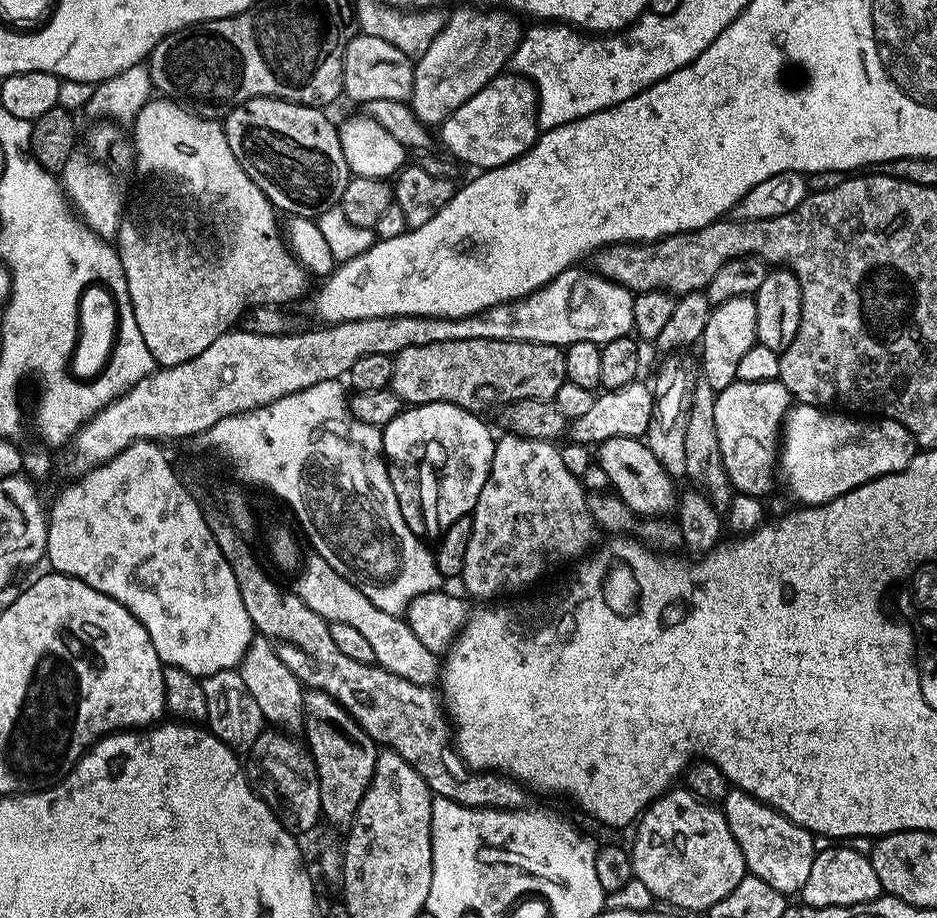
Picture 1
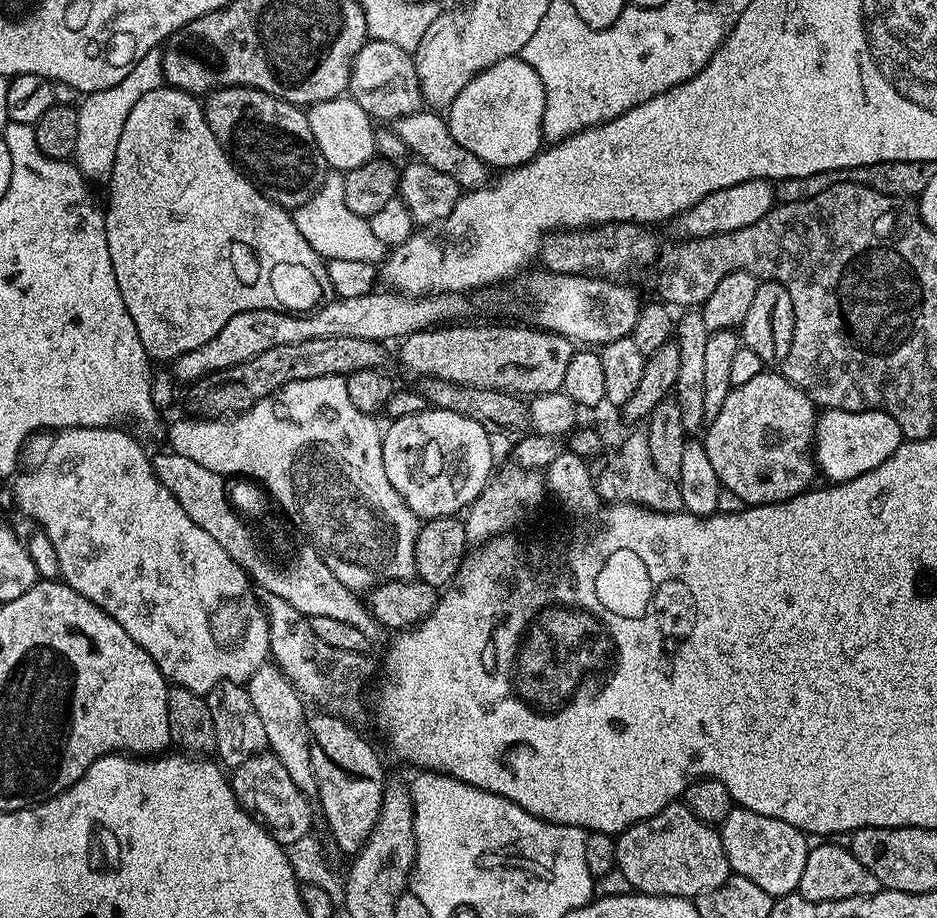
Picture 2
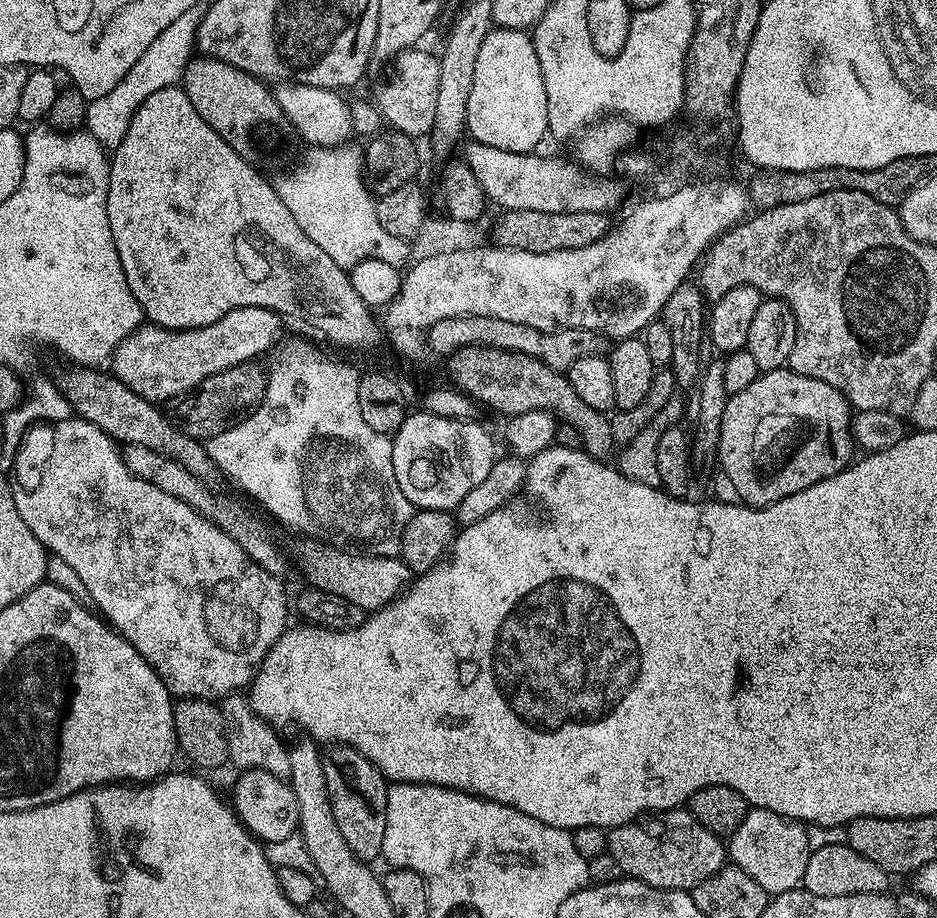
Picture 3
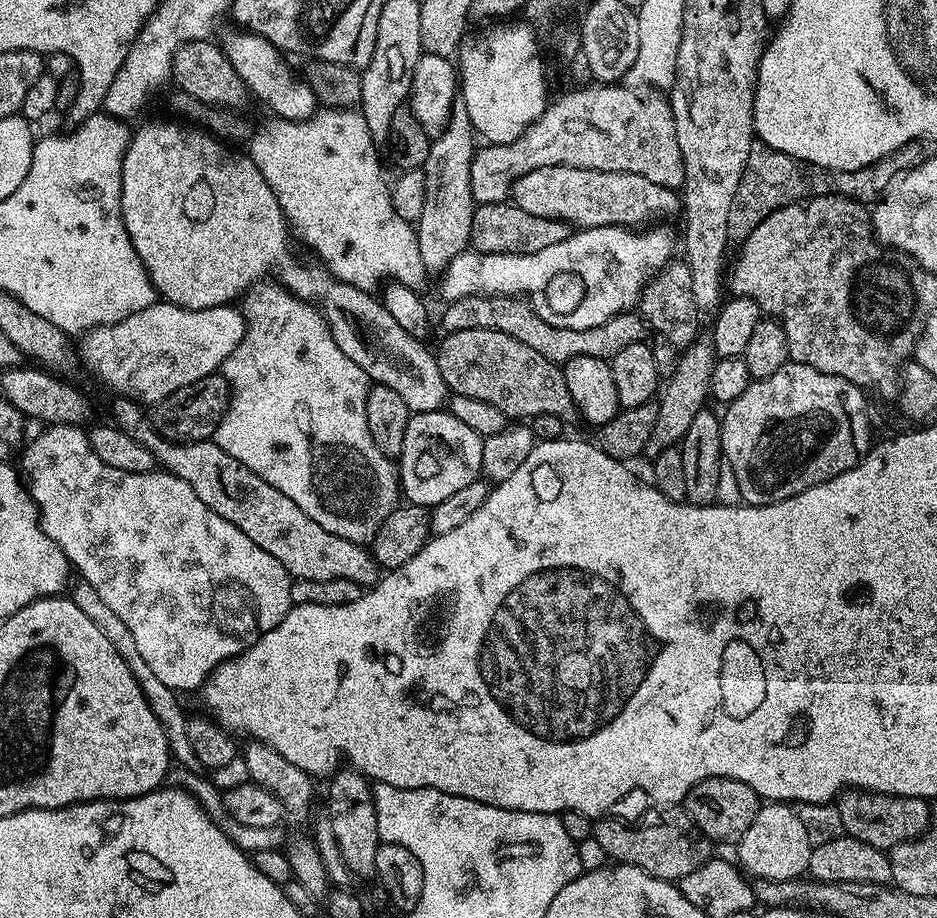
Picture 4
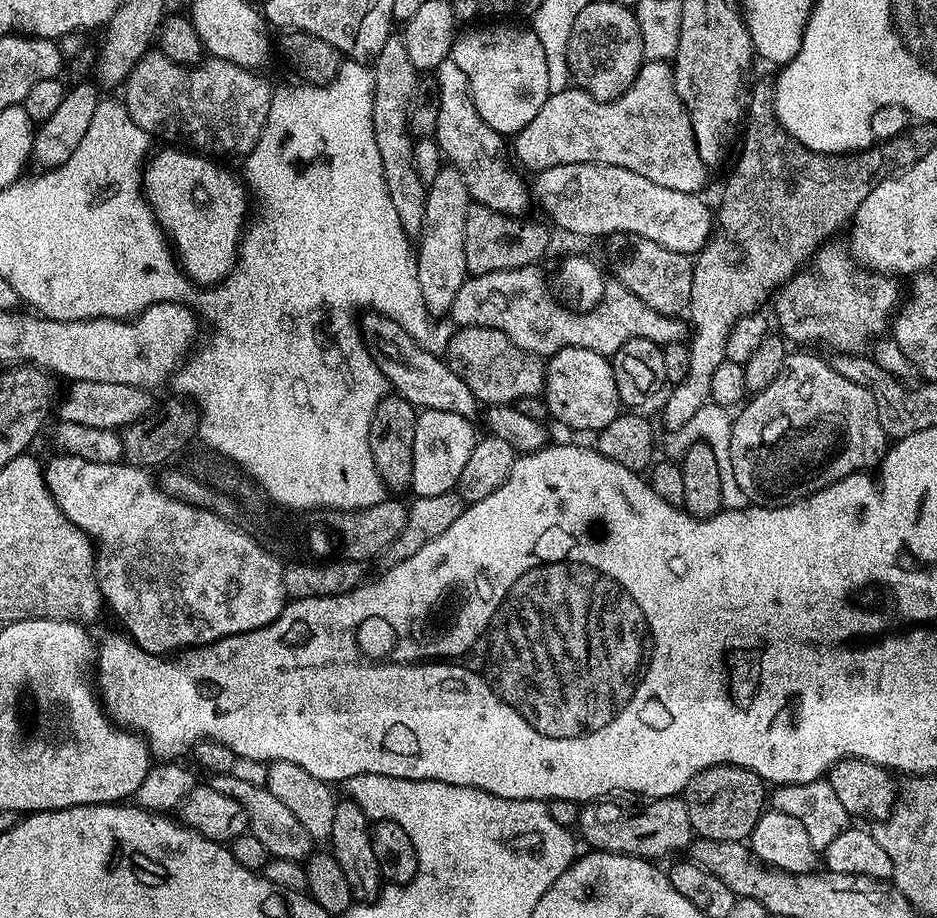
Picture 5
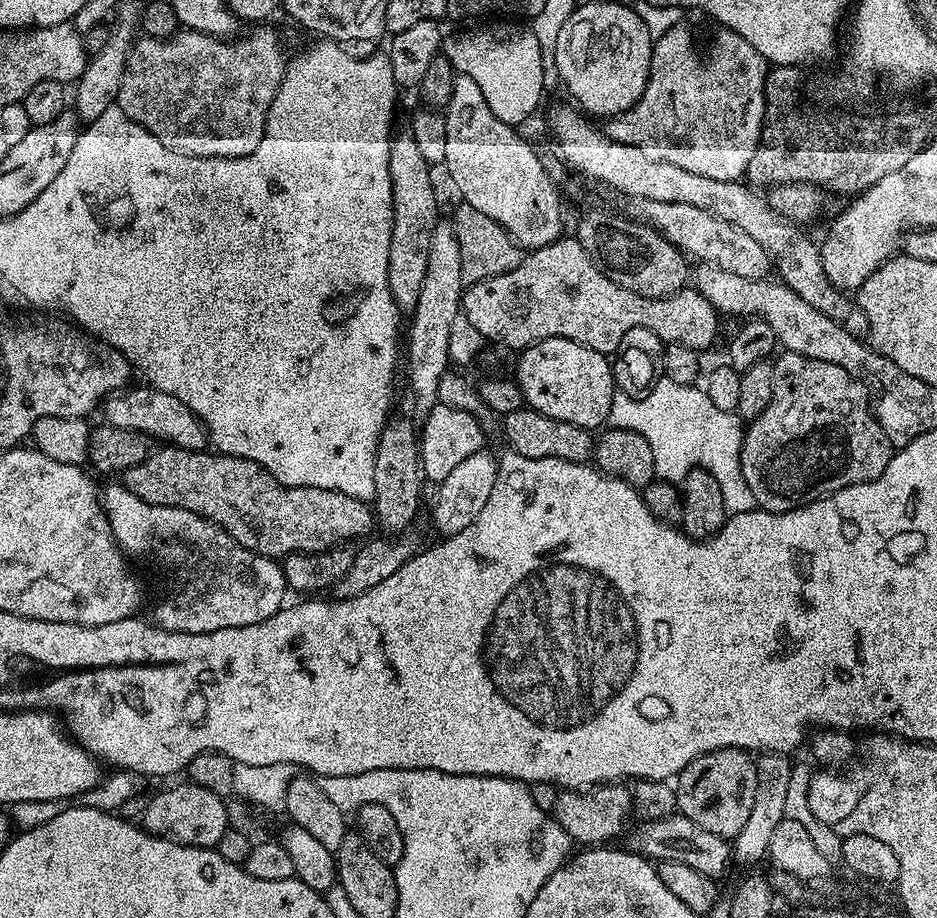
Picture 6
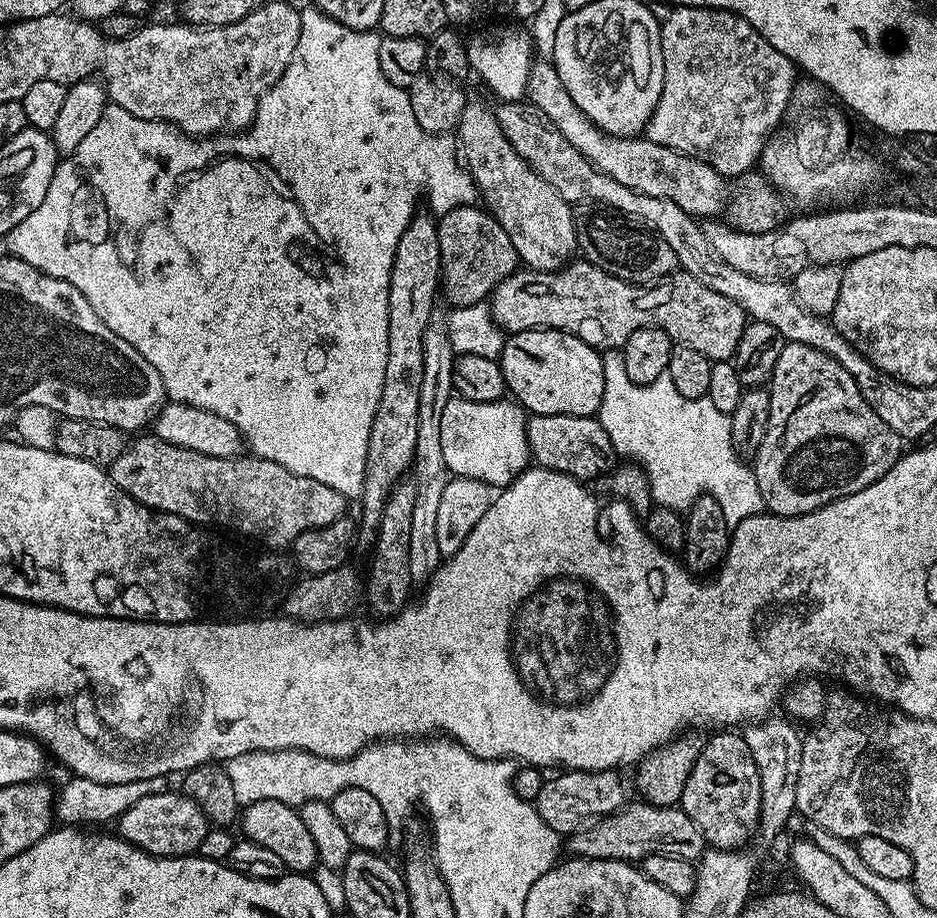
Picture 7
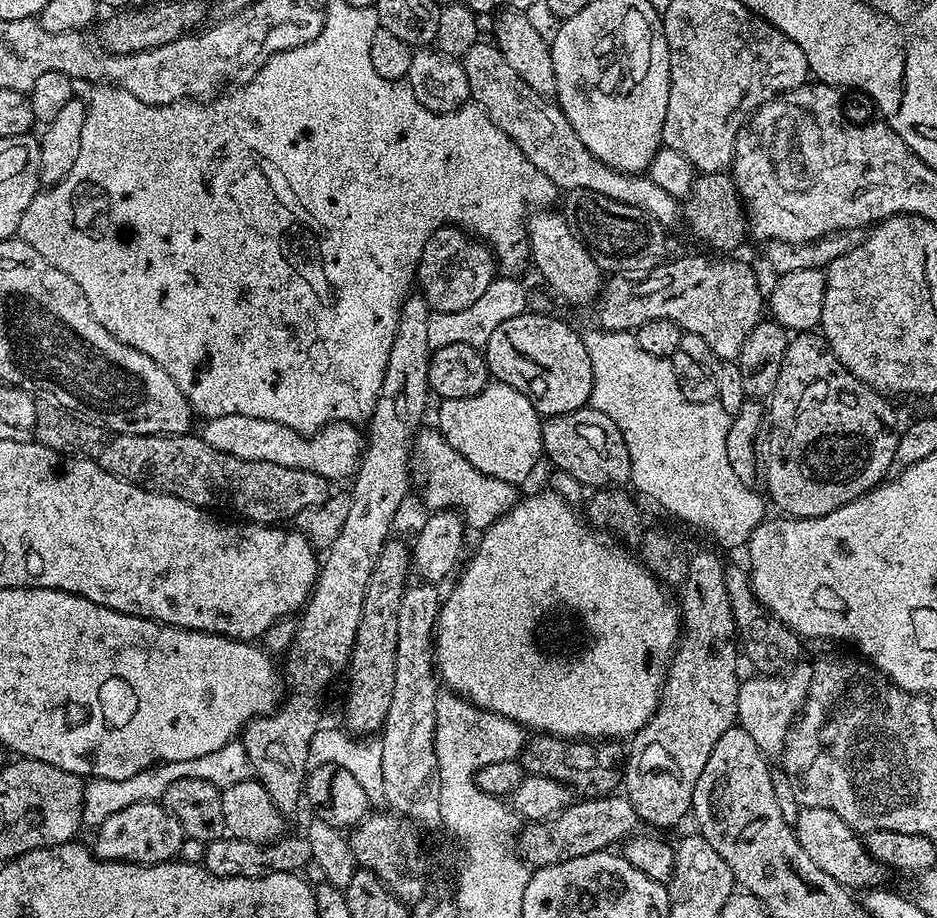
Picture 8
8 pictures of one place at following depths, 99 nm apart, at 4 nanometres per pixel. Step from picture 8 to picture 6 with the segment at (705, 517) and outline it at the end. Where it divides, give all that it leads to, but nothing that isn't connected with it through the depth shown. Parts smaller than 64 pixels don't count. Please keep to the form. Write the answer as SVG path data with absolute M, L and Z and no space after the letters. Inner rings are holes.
M662 376L647 392L639 396L627 396L625 392L613 391L608 424L613 428L634 430L642 434L646 442L650 442L650 450L654 450L654 470L659 479L682 482L692 468L704 468L714 474L714 478L718 478L718 486L722 486L722 502L726 502L729 514L751 512L756 508L756 499L754 494L750 494L750 486L746 486L746 478L742 478L740 465L745 425L735 412L718 410L718 406L714 406L714 402L710 402L710 398L704 393L703 387L676 383Z

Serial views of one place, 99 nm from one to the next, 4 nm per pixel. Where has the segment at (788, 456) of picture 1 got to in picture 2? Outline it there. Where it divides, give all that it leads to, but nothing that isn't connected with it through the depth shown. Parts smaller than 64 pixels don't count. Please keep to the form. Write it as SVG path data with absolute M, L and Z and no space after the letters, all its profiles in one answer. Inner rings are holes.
M837 408L819 417L814 455L822 476L828 482L853 480L886 462L902 443L900 427L885 412L847 412Z

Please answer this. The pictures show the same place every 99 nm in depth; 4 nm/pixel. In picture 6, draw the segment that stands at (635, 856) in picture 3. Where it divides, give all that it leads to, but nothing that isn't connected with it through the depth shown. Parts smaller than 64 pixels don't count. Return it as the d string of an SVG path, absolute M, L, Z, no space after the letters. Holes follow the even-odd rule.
M633 780L593 786L587 790L564 790L556 803L556 821L580 846L604 846L615 836L650 820L671 816L677 811L676 790L662 780Z

